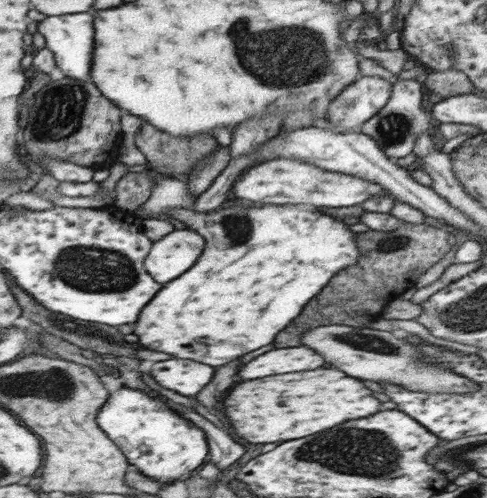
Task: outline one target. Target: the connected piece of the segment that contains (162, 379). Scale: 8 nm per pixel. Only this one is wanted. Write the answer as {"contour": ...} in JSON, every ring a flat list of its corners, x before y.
{"contour":[[164,360,152,366,150,376,166,390,196,396,214,376,214,368,192,360]]}

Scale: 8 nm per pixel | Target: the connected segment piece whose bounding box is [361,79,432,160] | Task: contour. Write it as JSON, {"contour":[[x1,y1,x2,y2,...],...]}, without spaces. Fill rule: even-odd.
{"contour":[[398,79,393,84,388,102,376,116,367,120,361,126,361,132,371,136,386,154,396,160,413,152,413,146,418,134,426,133,430,128,431,115,422,109,422,94,424,84,415,79]]}

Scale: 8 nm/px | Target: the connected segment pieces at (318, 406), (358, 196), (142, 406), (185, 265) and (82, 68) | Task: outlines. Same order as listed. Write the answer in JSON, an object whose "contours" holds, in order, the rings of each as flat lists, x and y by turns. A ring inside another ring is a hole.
{"contours":[[[318,368,314,372,292,372,288,376,266,376,264,380,250,380,238,384,224,398,224,412,234,432,250,444,272,444,304,438,342,424,352,418,364,418,380,412,380,400,372,396,352,376,340,370]],[[270,160,270,162,258,164,240,176,234,182,232,190,238,198,246,198,252,202,262,202,262,204,314,204,314,206,326,206,326,208,354,206,380,195,393,198,381,184,351,174,330,172,306,162,300,164,294,160]],[[123,386,108,396,108,401,98,414,98,426,114,440,114,444,125,454,128,462,143,476,157,482,176,482,183,474,186,478,204,466,209,446,204,432,192,426,190,420,178,416,164,402,156,402,144,392]],[[190,228,174,229,151,244,144,264,156,282,170,282,190,270,205,247,205,238]],[[90,14,47,16,42,22,38,22,38,33,44,36,45,47,55,54,57,67,65,76,72,76,76,80,90,80,90,62,94,48,94,30]]]}

